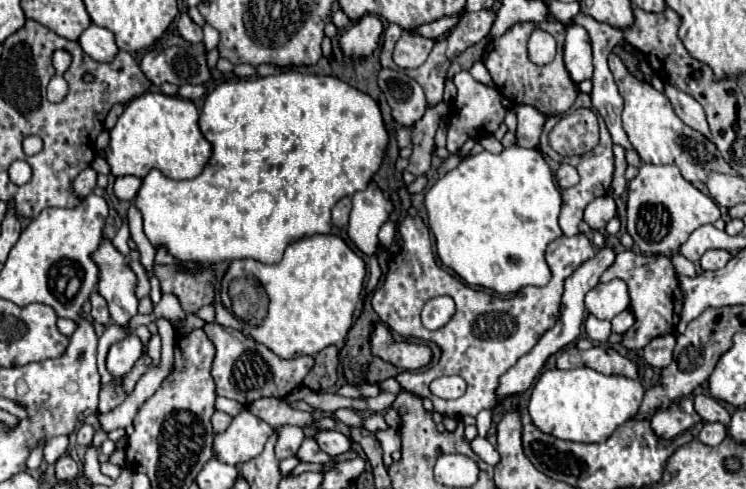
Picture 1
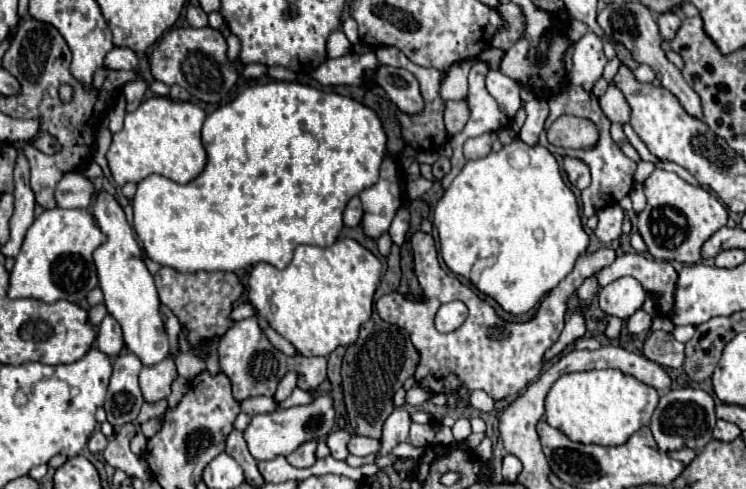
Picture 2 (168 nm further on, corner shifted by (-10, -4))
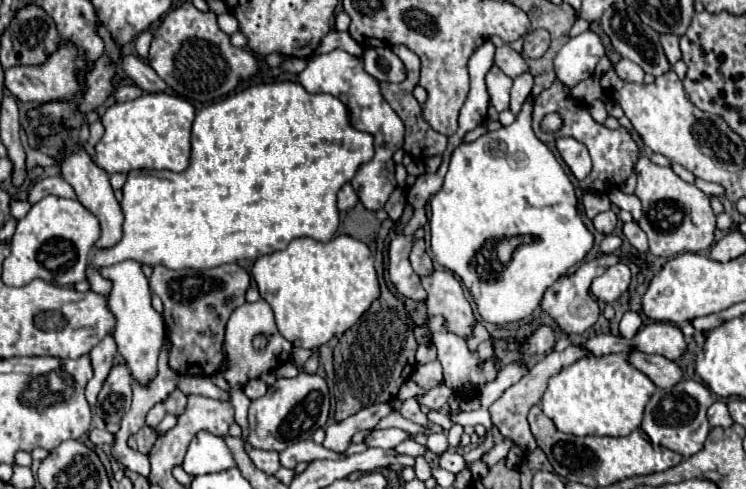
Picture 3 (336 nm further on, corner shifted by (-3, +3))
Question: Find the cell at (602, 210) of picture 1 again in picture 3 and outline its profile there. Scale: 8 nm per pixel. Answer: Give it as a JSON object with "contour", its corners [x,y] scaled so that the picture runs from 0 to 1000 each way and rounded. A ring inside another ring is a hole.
{"contour":[[[818,427],[818,431],[810,431],[810,436],[804,436],[804,440],[796,444],[796,464],[799,464],[799,472],[804,472],[804,476],[810,476],[810,481],[818,481],[818,476],[823,472],[826,456],[828,456],[828,444],[826,444],[826,436],[823,436],[820,427]]]}

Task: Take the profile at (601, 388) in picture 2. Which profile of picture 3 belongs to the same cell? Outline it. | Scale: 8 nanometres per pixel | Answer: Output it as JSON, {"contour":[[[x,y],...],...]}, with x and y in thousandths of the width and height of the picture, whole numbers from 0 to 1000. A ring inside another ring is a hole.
{"contour":[[[818,722],[807,730],[783,730],[764,751],[753,755],[748,767],[737,771],[735,796],[727,808],[724,832],[743,861],[753,885],[764,890],[818,890],[836,894],[858,873],[863,832],[871,820],[879,787],[845,742],[845,722]]]}

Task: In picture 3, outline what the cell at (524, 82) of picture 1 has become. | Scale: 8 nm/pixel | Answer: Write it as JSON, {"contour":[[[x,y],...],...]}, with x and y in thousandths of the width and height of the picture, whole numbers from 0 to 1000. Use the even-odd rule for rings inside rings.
{"contour":[[[673,92],[665,100],[665,133],[681,153],[681,157],[694,157],[697,153],[697,108],[684,100],[681,92]]]}

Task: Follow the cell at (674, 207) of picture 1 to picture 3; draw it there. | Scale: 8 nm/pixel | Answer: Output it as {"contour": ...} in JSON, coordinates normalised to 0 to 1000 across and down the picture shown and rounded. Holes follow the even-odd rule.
{"contour":[[[866,317],[855,321],[850,350],[855,362],[850,399],[861,411],[861,448],[855,460],[869,481],[871,517],[898,530],[920,513],[946,513],[957,497],[960,476],[960,440],[952,423],[949,399],[936,382],[914,370],[898,342],[882,342]]]}

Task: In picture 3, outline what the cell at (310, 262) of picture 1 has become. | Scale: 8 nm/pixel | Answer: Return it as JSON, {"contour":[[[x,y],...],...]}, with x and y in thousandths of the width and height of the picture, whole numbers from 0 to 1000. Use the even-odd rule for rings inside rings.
{"contour":[[[453,481],[440,497],[429,497],[413,485],[394,489],[383,509],[351,521],[338,546],[338,566],[346,579],[351,611],[359,616],[367,632],[373,677],[405,714],[424,714],[440,701],[445,689],[456,689],[485,648],[485,640],[509,603],[501,526],[496,509],[491,505],[491,497],[466,481]]]}

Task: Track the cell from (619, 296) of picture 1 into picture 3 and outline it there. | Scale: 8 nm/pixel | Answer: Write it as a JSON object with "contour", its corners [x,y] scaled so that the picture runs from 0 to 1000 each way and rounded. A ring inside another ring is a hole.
{"contour":[[[836,534],[815,546],[804,566],[794,575],[794,599],[802,616],[820,620],[845,587],[845,550]]]}

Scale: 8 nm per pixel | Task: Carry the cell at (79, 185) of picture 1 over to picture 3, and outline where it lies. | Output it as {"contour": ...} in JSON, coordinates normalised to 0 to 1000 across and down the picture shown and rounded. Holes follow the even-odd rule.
{"contour":[[[62,362],[62,366],[48,370],[43,378],[40,395],[38,395],[38,415],[46,419],[62,399],[78,399],[78,403],[88,403],[88,407],[102,407],[102,395],[99,395],[97,378],[88,374],[83,362]]]}

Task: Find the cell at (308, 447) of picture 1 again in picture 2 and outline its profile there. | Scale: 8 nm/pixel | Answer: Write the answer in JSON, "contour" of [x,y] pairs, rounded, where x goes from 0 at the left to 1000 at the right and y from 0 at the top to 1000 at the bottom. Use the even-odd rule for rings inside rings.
{"contour":[[[452,879],[452,883],[444,883],[438,892],[438,912],[444,920],[444,933],[449,941],[462,941],[465,937],[465,904],[468,904],[471,888],[465,879]]]}

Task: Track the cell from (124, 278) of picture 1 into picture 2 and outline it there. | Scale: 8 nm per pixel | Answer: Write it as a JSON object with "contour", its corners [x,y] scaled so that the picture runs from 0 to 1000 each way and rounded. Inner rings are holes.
{"contour":[[[133,393],[127,401],[122,438],[127,442],[127,454],[133,458],[138,479],[143,479],[143,495],[125,515],[133,585],[141,605],[141,626],[146,642],[160,658],[168,708],[189,732],[192,748],[205,748],[227,728],[227,695],[213,642],[213,609],[205,581],[205,564],[192,540],[192,511],[186,507],[178,483],[178,466],[168,450],[165,425],[151,401],[146,401],[143,393]]]}

